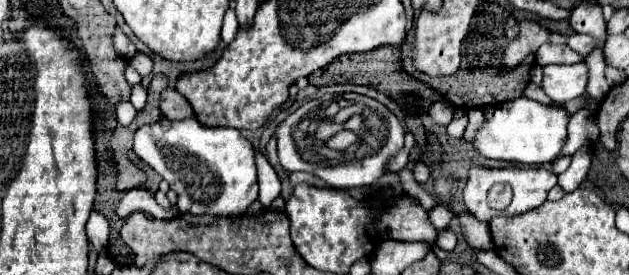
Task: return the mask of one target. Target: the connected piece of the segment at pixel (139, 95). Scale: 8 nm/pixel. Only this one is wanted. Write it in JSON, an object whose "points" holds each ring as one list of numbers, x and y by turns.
{"points":[[142,83,132,85,130,101,132,101,132,105,134,105,136,109,142,109,142,107,144,107,144,103,146,103,146,89,144,89,144,85,142,85]]}

